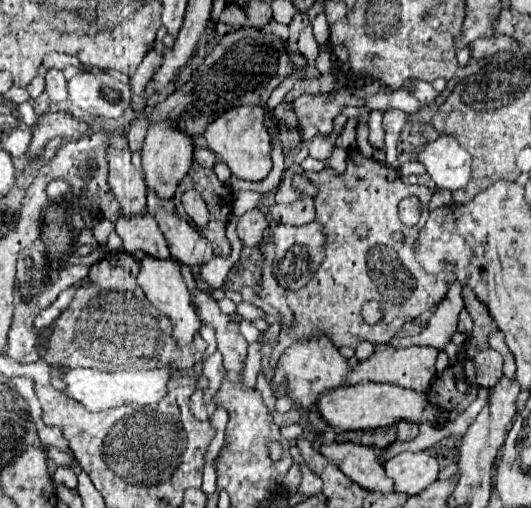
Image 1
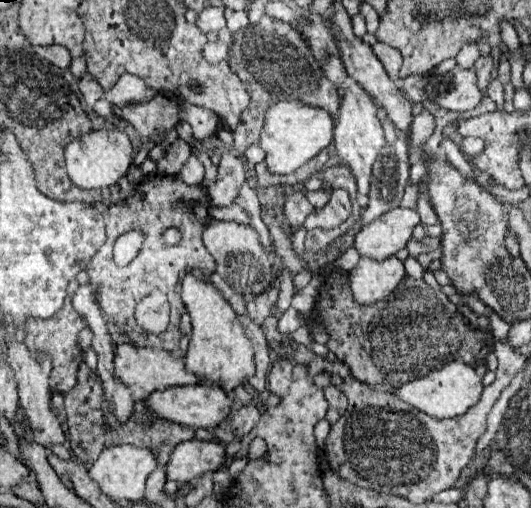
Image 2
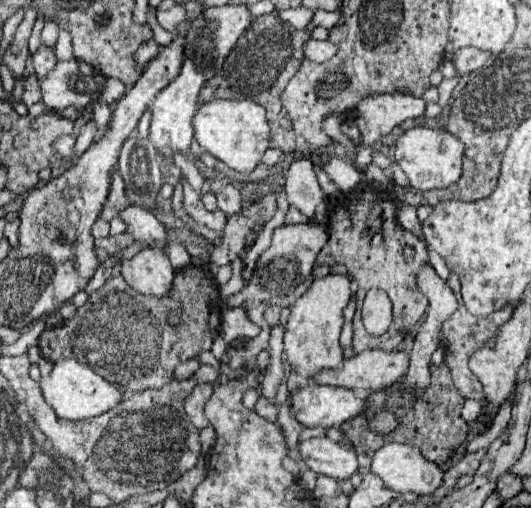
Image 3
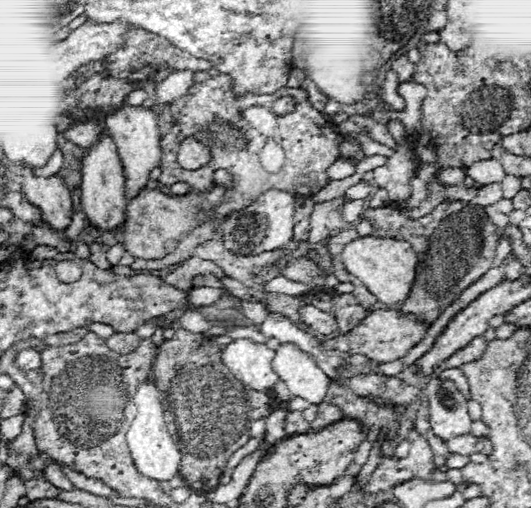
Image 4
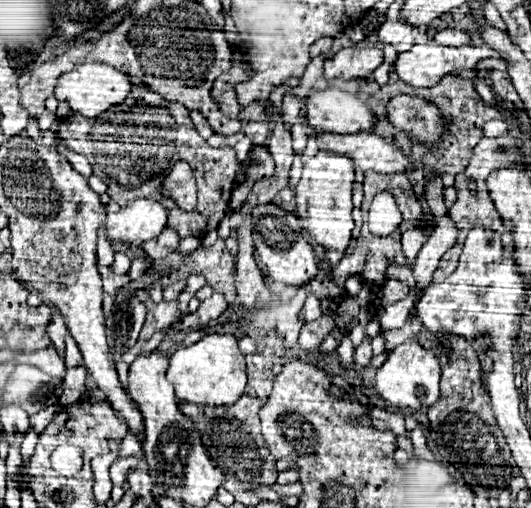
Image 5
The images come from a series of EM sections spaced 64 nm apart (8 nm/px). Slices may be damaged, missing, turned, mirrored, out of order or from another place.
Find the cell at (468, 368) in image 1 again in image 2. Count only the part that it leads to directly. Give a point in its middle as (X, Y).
(56, 337)

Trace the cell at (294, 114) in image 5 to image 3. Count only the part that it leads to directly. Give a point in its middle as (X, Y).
(275, 371)

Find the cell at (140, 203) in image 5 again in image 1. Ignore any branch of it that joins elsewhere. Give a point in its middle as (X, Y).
(161, 279)

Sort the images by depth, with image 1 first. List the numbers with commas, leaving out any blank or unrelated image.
1, 4, 2, 3, 5

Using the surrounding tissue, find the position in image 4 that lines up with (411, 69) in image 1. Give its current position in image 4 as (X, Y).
(430, 86)

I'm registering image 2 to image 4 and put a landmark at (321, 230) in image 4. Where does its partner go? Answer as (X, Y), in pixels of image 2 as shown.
(248, 195)

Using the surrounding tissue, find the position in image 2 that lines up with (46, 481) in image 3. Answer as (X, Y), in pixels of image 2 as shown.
(484, 481)

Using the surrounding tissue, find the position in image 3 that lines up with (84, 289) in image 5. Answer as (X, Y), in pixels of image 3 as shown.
(93, 191)

